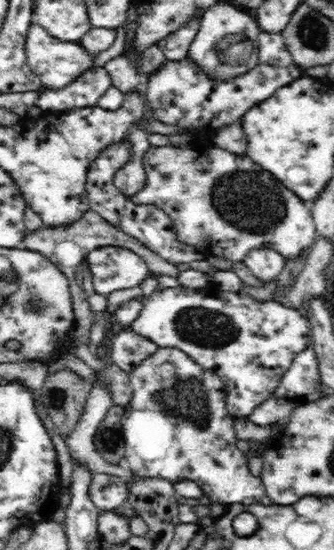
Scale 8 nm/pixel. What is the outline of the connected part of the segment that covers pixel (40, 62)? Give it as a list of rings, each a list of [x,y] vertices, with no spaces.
[[[31,23],[28,30],[25,53],[27,65],[41,81],[41,86],[46,89],[62,90],[72,84],[80,75],[94,67],[95,54],[88,53],[82,43],[74,41],[60,41],[50,36],[38,23]]]

